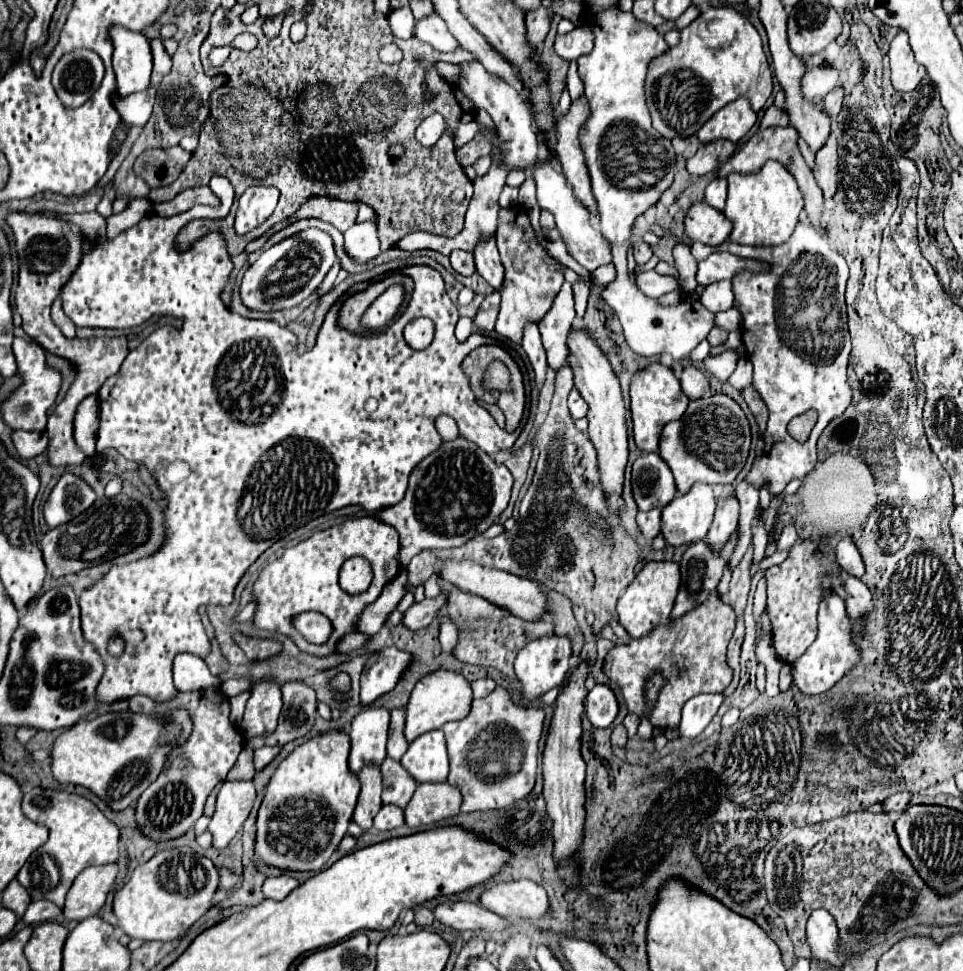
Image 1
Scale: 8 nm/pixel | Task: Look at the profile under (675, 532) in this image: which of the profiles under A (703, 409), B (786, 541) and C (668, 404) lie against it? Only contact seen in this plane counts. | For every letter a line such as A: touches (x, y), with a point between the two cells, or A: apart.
A: touches (695, 483)
B: apart
C: apart

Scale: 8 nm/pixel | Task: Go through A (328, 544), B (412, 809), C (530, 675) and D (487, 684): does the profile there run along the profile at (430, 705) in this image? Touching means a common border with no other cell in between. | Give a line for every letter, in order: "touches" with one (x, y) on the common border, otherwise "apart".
A: apart
B: apart
C: apart
D: touches (471, 690)

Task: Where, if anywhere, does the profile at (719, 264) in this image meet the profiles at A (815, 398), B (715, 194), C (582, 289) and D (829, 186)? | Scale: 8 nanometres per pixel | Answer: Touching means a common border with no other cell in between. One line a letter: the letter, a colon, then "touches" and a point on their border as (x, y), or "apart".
A: touches (740, 257)
B: apart
C: apart
D: apart

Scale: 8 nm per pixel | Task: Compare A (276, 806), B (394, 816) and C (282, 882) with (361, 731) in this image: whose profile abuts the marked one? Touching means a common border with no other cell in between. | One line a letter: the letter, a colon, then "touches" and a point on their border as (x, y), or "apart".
A: touches (349, 755)
B: apart
C: apart

